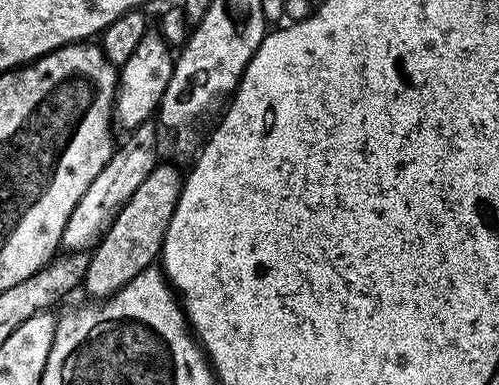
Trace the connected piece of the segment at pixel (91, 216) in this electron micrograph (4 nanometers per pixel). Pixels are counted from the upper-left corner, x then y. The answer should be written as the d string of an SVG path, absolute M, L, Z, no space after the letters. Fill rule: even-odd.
M153 121L145 122L129 131L125 135L126 143L119 145L114 154L100 168L100 176L88 184L88 192L80 196L80 204L72 208L72 216L68 216L68 224L62 233L61 249L66 252L82 252L86 245L93 243L106 230L123 205L129 200L136 188L140 187L144 178L160 162L158 157L158 130L159 127ZM155 126L155 127L154 127Z

